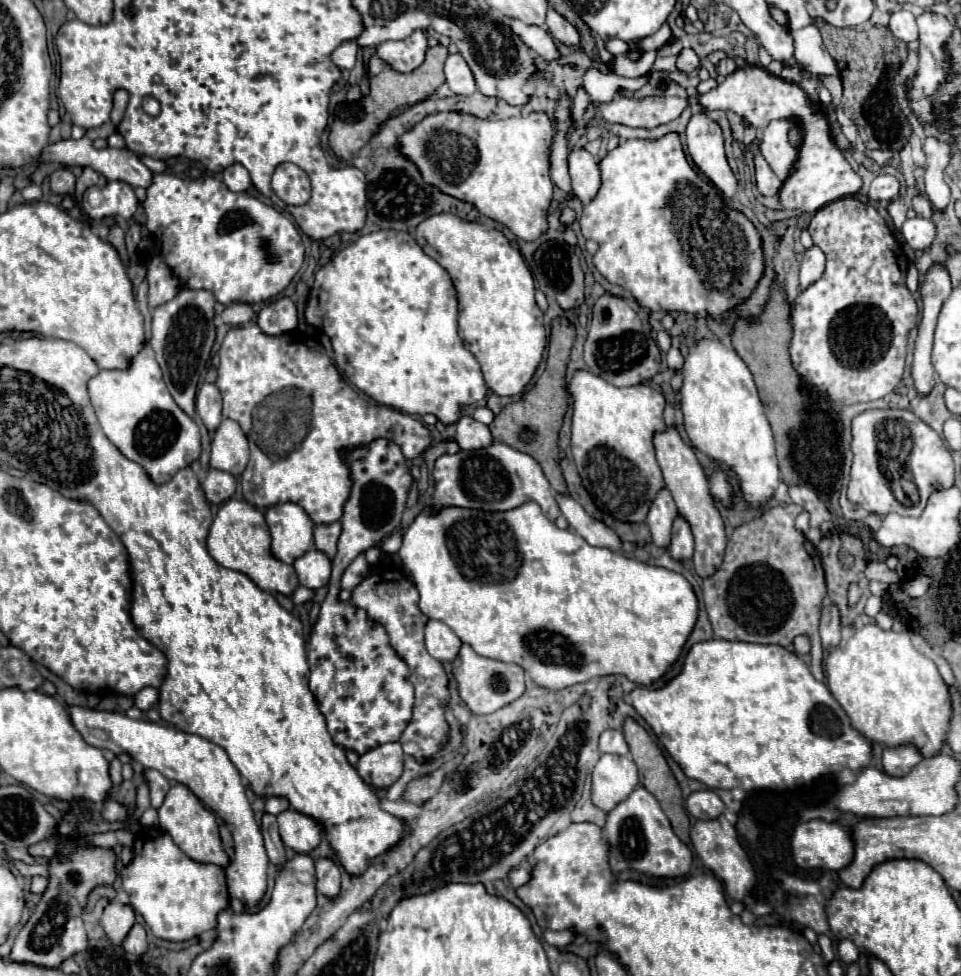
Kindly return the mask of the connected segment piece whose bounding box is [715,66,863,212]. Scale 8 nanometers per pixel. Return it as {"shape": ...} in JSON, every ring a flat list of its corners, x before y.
{"shape":[[739,66,715,88,715,92,719,92,721,102,725,100,725,110,733,110,743,120,749,120,755,128,765,128,775,118,791,118,799,124,803,136,799,154,791,174,779,190,779,202,785,210,817,212,825,204,843,196,853,196,861,190,861,176,851,168,843,156,843,150,831,136,825,106,813,104,801,86,767,72,763,66]]}

